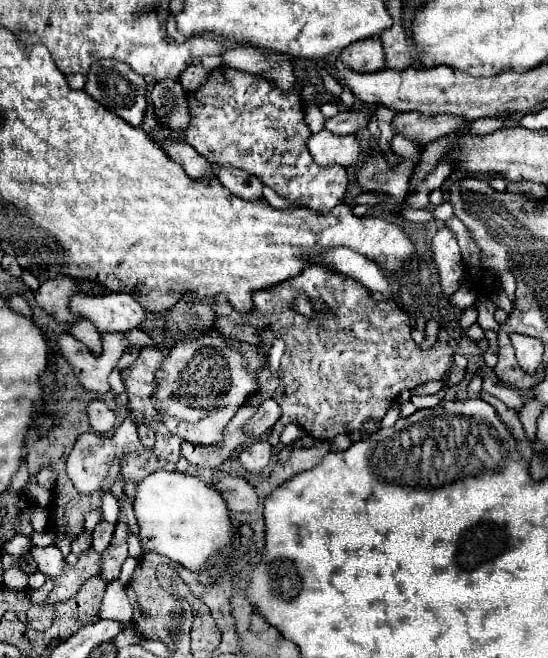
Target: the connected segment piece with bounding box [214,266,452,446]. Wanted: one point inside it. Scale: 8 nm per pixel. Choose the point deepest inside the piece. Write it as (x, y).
(343, 368)

